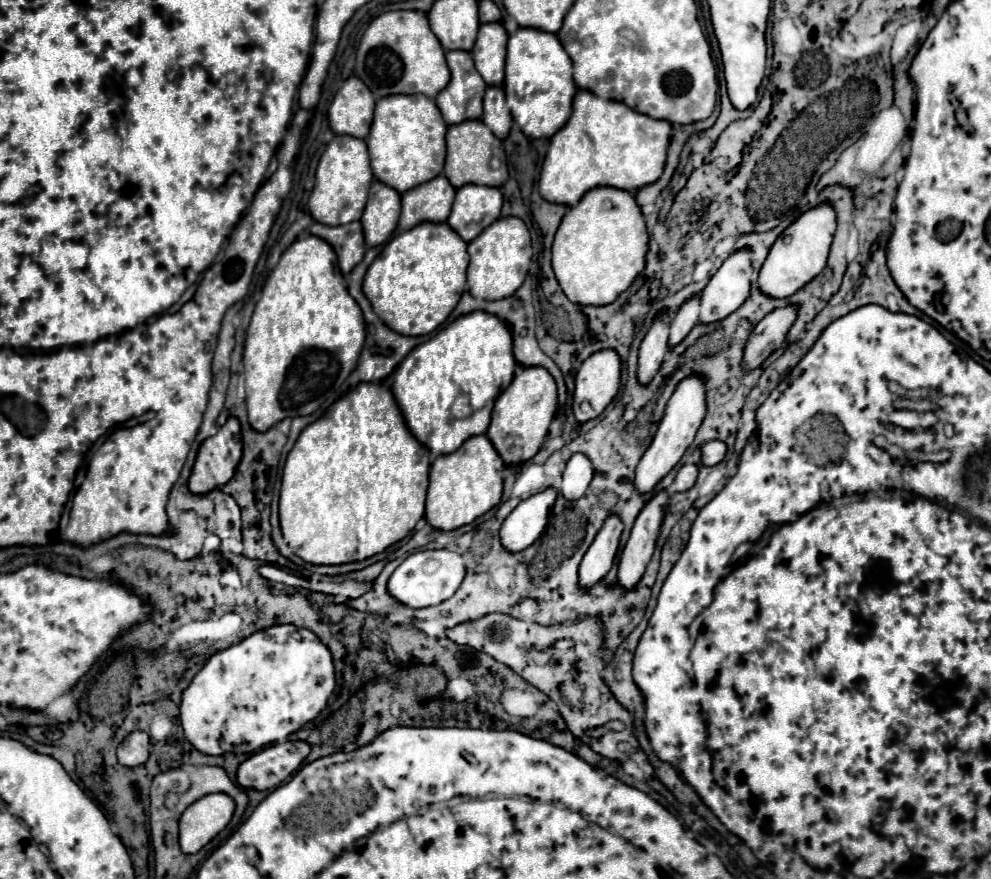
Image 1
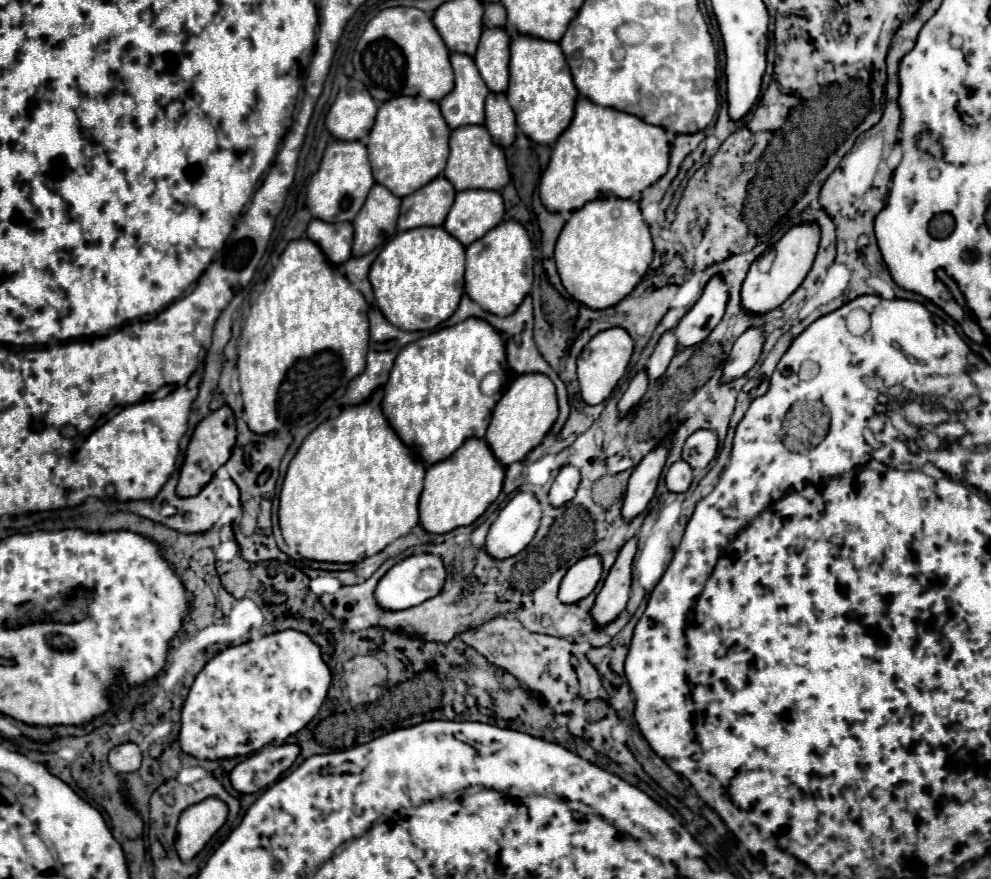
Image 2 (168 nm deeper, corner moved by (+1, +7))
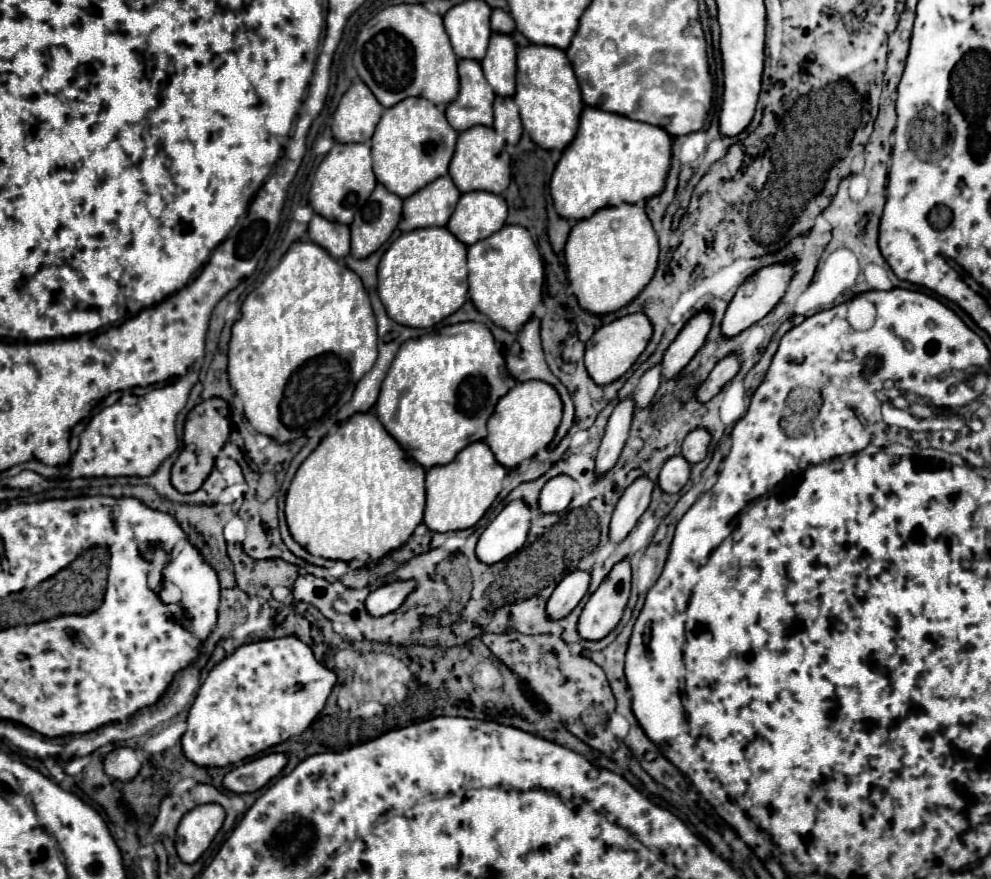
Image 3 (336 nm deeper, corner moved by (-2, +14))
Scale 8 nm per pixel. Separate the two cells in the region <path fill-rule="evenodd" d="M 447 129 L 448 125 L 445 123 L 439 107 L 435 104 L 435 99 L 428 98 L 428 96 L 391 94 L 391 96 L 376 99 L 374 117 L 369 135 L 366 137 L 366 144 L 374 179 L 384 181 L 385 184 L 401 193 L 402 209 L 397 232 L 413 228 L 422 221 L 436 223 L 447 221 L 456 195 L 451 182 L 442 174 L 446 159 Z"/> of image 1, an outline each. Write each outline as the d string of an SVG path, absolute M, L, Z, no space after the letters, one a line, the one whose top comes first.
M391 94L376 99L374 117L366 144L371 171L376 180L404 193L443 173L446 159L447 123L435 99L423 94Z
M443 174L434 176L432 180L425 181L423 184L414 185L414 188L401 193L402 209L397 232L413 228L414 225L422 221L446 222L451 212L455 195L455 189L453 189L451 182Z

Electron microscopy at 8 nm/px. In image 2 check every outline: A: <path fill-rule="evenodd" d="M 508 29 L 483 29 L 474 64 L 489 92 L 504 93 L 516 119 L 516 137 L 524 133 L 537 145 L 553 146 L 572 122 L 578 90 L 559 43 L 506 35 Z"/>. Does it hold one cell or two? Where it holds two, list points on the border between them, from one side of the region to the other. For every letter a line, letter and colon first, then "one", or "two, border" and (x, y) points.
A: two, border (512, 37), (509, 44), (508, 85), (504, 92)

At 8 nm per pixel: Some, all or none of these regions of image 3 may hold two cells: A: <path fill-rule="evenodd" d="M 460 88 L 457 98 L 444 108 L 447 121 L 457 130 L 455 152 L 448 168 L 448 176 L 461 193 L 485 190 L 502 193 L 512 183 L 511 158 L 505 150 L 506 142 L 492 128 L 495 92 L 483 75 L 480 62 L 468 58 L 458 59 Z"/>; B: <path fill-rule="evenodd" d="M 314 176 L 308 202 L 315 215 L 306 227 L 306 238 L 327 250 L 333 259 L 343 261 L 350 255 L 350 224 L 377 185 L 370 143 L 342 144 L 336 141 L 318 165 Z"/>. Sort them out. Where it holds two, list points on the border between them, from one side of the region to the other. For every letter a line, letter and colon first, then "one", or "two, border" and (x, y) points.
A: two, border (491, 127), (482, 124), (472, 125), (458, 133)
B: two, border (315, 213), (332, 221), (349, 225)

